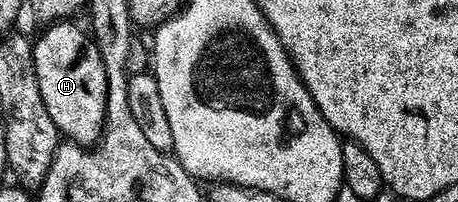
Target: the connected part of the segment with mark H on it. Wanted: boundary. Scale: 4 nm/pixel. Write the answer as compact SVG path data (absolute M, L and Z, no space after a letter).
M57 21L47 24L43 30L40 36L35 36L32 56L34 73L38 77L38 89L42 93L42 101L46 101L46 113L50 113L50 121L54 121L65 140L78 143L81 147L93 146L100 142L100 136L104 133L107 107L107 75L96 41L76 21Z

